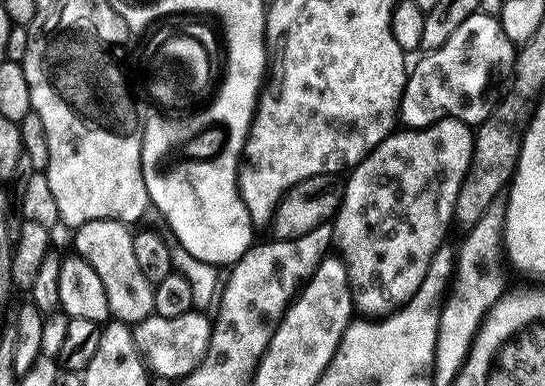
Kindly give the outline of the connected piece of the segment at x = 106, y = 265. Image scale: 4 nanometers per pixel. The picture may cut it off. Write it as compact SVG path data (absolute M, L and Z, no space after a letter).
M91 221L75 230L74 249L90 267L94 267L94 271L98 271L98 279L102 279L102 287L106 287L111 316L117 321L135 323L153 316L154 285L138 267L132 242L134 233L128 229L131 228L122 221Z

